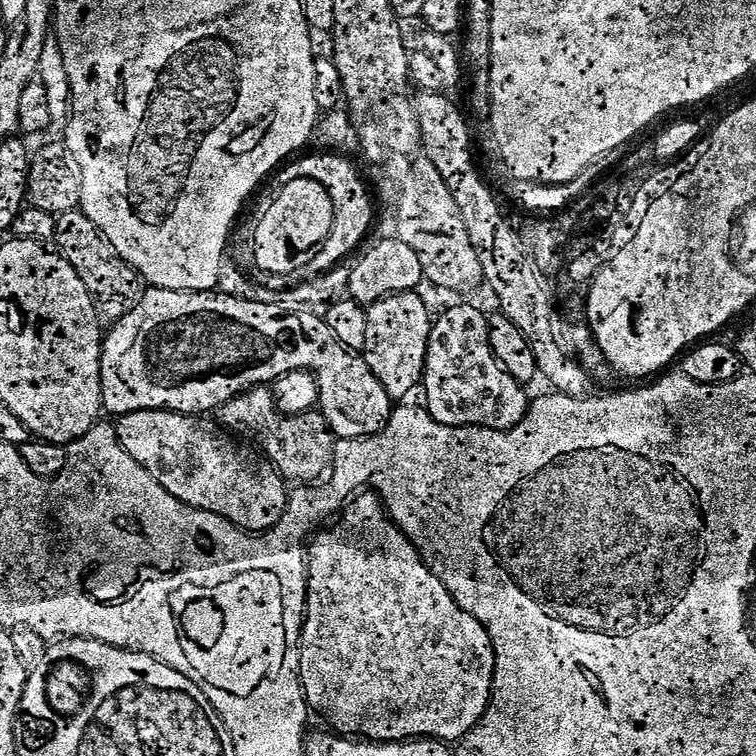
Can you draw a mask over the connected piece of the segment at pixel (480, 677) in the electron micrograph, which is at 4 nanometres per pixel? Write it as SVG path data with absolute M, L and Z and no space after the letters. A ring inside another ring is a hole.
M368 490L361 491L343 509L340 518L333 528L325 527L317 531L306 548L308 602L304 612L304 628L300 632L300 684L304 686L304 698L308 701L309 709L315 715L317 712L318 715L324 716L325 722L332 727L329 729L345 738L361 736L370 742L403 742L417 738L445 742L463 741L473 726L486 714L492 697L496 651L490 634L484 629L482 622L478 622L478 618L464 612L458 602L454 602L454 598L446 590L446 586L442 586L442 582L426 563L416 545L386 515L379 495Z

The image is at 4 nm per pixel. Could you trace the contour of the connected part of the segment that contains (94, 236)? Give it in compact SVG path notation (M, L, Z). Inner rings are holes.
M79 210L62 212L56 216L55 251L63 256L70 266L82 278L86 290L92 296L99 319L104 322L115 322L130 311L142 295L142 277L136 269L131 268L110 246L106 237L102 236L98 226L86 218Z

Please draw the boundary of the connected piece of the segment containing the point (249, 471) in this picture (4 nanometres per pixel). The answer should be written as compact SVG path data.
M129 412L119 417L114 427L126 454L130 454L130 458L134 458L134 462L138 462L138 466L149 472L174 498L191 508L218 514L236 527L243 528L245 533L269 532L279 520L285 519L290 495L289 485L275 464L263 459L255 460L250 453L236 448L237 441L227 431L221 430L213 421L212 425L208 420L211 419L184 416L180 412Z

